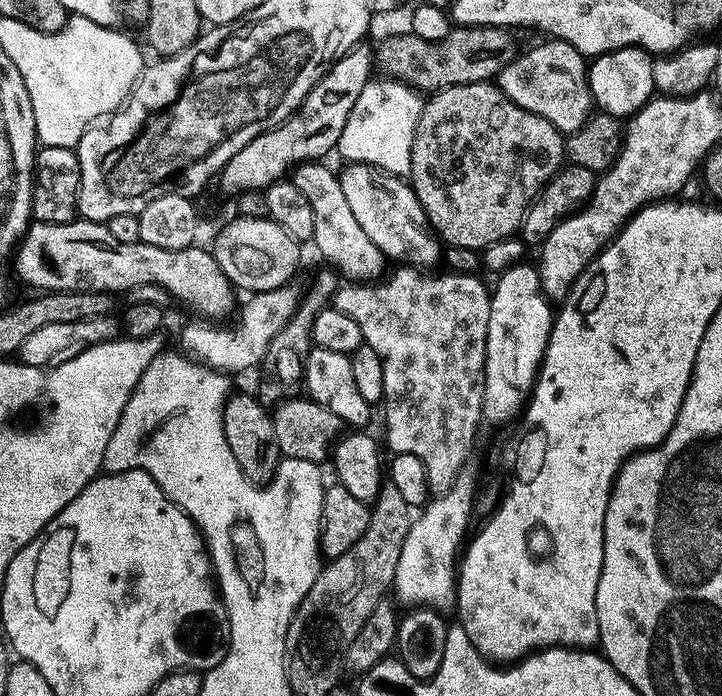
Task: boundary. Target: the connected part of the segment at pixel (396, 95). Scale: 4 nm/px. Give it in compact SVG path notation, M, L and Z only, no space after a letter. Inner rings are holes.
M369 79L362 94L358 94L358 102L354 102L354 110L350 110L346 126L342 126L342 138L338 138L335 151L340 152L341 161L373 164L391 176L404 178L412 170L412 147L422 96L417 89L408 87L400 80L376 79Z

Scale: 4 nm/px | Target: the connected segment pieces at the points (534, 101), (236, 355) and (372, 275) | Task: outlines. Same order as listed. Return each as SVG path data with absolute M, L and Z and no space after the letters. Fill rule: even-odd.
M550 38L530 49L526 54L517 55L496 77L497 87L503 90L516 106L546 118L563 135L577 132L588 120L593 109L592 95L589 93L587 63L585 57L564 40Z
M285 286L266 290L265 292L254 292L247 297L244 305L238 308L238 315L233 324L216 323L211 319L192 318L192 321L180 332L180 340L184 343L183 351L193 360L199 360L217 372L233 374L232 372L244 372L247 368L255 369L263 362L267 347L271 339L290 320L296 308L300 304L301 289Z
M308 161L297 165L290 179L310 202L314 215L312 244L329 261L327 263L342 276L344 274L345 279L354 282L375 281L385 271L386 257L380 253L378 246L374 246L374 242L370 242L366 230L362 230L362 226L358 225L358 220L351 213L339 175L321 161Z

